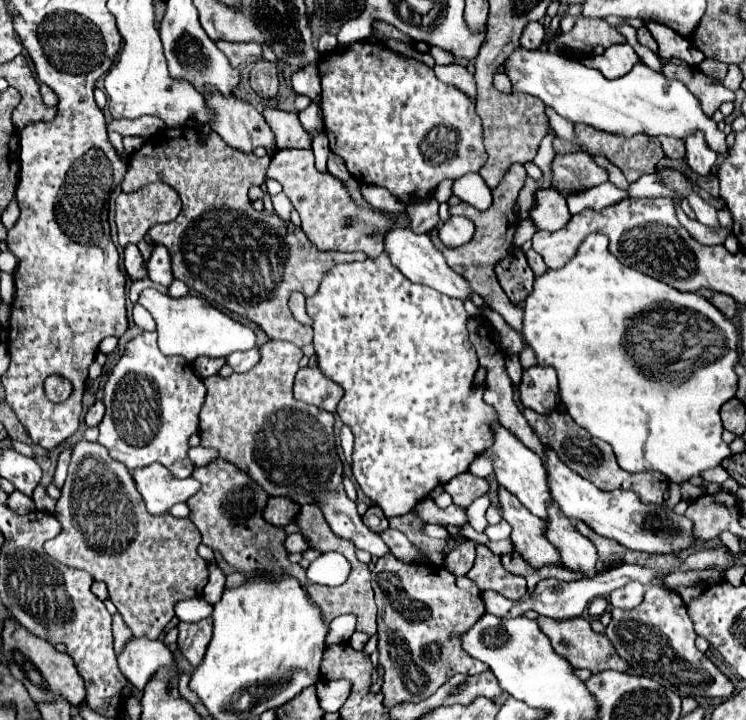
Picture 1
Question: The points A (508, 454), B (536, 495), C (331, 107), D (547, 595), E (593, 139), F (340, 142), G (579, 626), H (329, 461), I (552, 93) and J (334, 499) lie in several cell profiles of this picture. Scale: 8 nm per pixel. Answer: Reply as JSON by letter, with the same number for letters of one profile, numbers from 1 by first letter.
{"A":1,"B":1,"C":2,"D":3,"E":4,"F":2,"G":5,"H":6,"I":7,"J":6}

